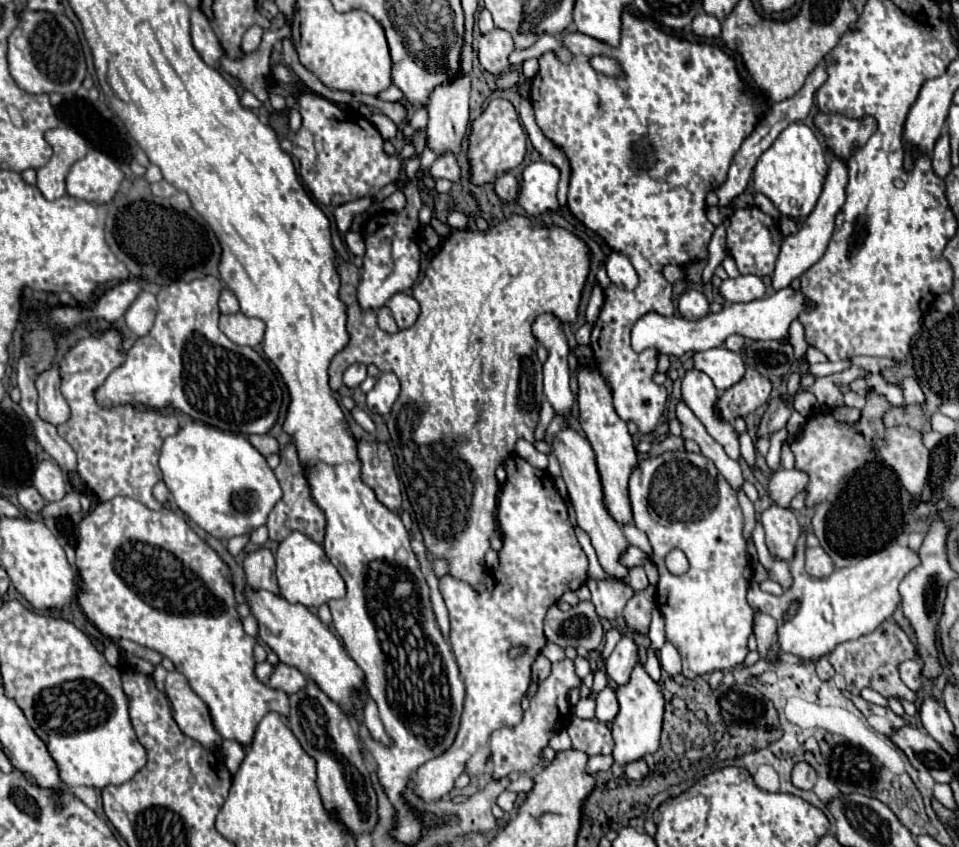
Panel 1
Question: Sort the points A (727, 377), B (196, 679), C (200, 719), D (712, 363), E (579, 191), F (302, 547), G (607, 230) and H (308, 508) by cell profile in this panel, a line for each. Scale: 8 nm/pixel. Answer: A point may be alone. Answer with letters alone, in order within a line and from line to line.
A D
B
C
E G
F
H

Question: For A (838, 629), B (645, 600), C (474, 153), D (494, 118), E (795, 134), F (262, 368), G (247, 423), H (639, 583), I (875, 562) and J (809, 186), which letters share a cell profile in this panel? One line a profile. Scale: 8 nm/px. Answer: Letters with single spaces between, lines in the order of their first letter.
A I
B
C D
E J
F G
H

